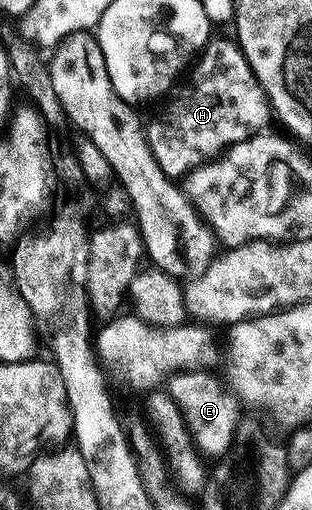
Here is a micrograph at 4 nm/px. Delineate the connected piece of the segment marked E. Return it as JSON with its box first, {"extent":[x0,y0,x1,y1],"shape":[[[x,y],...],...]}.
{"extent":[167,370,241,459],"shape":[[[196,370],[181,372],[170,377],[167,383],[167,392],[177,402],[183,411],[186,427],[191,435],[191,441],[202,456],[217,459],[231,448],[235,429],[241,420],[240,402],[231,391],[213,376],[212,372]]]}

